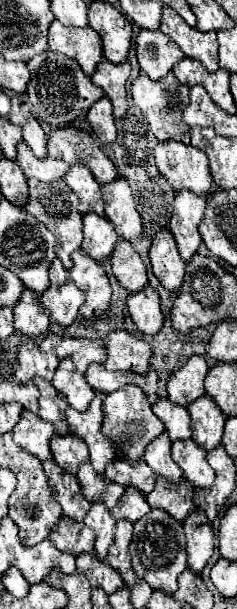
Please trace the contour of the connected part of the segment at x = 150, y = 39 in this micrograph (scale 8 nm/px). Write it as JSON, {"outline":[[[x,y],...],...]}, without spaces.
{"outline":[[[140,30],[136,36],[136,56],[140,70],[146,72],[152,80],[158,80],[172,72],[172,66],[184,58],[182,50],[176,46],[174,40],[166,38],[166,34]]]}

